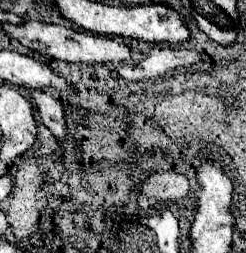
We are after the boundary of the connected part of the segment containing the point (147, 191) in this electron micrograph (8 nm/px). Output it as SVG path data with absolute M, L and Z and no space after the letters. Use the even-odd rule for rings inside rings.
M149 171L139 191L139 207L157 207L189 197L189 181L175 171Z

